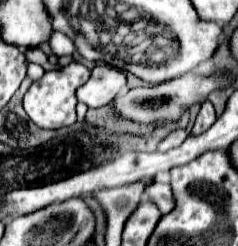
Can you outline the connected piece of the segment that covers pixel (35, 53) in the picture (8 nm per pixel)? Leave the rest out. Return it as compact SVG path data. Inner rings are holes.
M26 48L25 56L29 62L41 65L45 71L59 69L59 64L52 65L48 60L46 54L38 48Z

